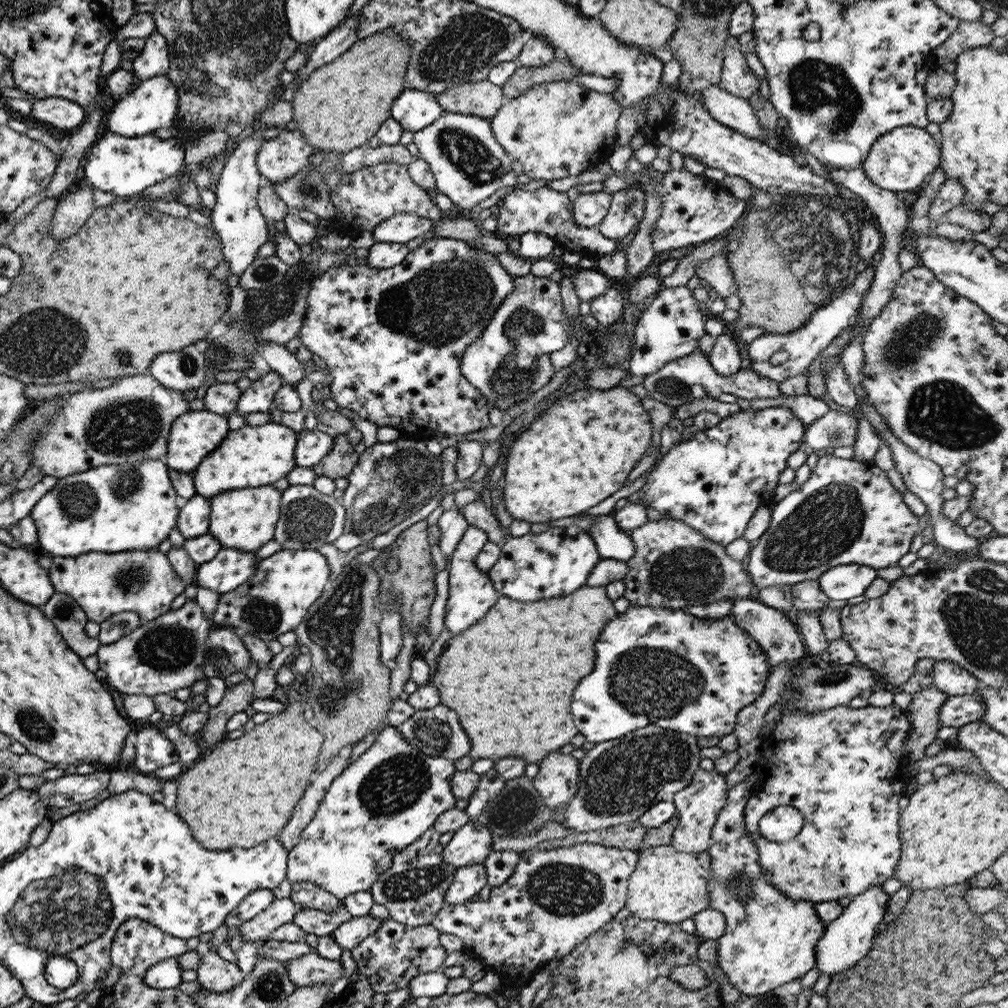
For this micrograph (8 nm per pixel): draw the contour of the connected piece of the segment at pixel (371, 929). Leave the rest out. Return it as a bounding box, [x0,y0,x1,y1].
[331,914,385,950]

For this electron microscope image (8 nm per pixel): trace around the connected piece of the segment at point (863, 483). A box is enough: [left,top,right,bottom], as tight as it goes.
[747,455,919,590]

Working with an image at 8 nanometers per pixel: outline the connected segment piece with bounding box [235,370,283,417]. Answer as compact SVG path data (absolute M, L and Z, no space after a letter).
M271 370L261 375L247 390L242 391L237 402L236 414L268 413L272 407L276 391L283 385L282 376Z

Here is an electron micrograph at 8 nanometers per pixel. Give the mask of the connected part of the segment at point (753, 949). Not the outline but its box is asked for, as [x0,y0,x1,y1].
[706,773,827,996]

